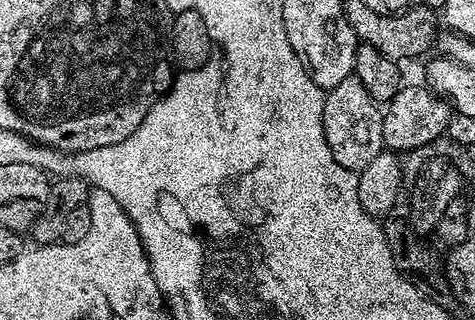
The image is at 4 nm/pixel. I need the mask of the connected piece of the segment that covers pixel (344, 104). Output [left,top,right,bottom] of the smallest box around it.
[324,76,384,174]

